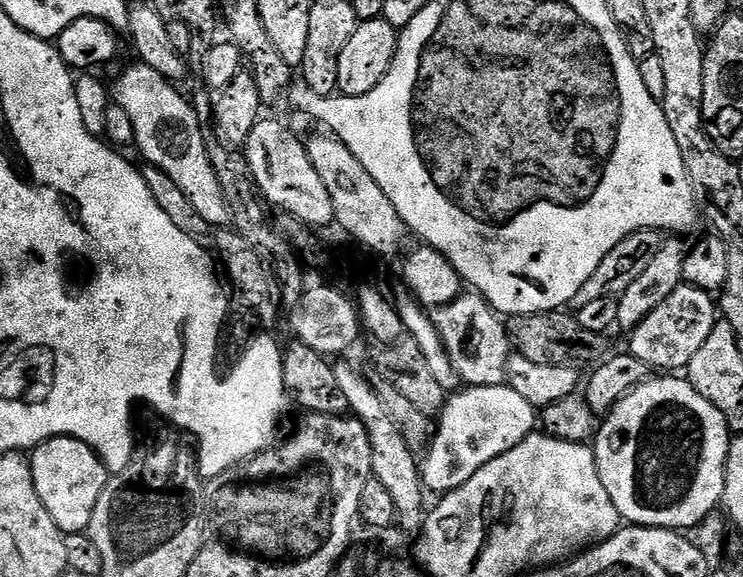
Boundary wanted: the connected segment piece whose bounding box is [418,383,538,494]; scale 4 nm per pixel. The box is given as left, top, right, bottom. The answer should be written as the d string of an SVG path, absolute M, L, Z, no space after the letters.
M503 383L468 386L463 390L465 392L453 391L443 401L438 412L440 421L436 424L436 437L433 438L432 445L429 446L428 453L424 456L424 461L422 458L418 464L423 487L429 493L432 491L436 492L435 494L443 494L462 486L481 466L489 464L494 458L498 458L506 450L514 447L515 444L520 444L526 437L533 435L535 428L532 427L535 424L537 427L538 424L538 414L532 404L526 402L526 398L516 395L511 388Z

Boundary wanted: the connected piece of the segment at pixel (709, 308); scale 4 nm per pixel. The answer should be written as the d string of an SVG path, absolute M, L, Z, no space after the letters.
M679 286L669 291L643 321L631 329L627 351L652 370L684 370L695 351L706 342L710 330L718 323L718 304L700 288Z

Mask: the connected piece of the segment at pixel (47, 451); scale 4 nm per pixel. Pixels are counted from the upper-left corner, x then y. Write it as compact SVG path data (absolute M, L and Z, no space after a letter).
M53 436L30 452L34 490L42 498L42 506L54 518L61 532L84 532L94 514L98 494L108 485L110 473L94 449L72 436Z

